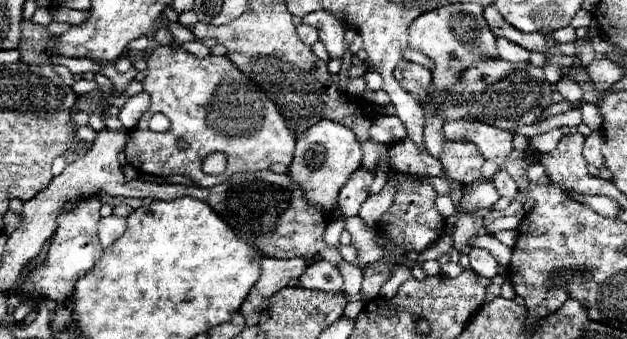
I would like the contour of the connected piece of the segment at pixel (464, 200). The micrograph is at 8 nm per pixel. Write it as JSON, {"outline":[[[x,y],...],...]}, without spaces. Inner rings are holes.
{"outline":[[[476,180],[476,182],[464,186],[464,196],[460,198],[460,206],[468,212],[474,212],[480,208],[490,208],[498,198],[500,196],[492,182]]]}

